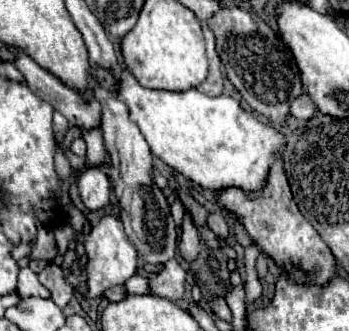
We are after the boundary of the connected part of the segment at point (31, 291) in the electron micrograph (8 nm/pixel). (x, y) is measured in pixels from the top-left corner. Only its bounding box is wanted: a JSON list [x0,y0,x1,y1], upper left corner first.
[18,267,50,299]

